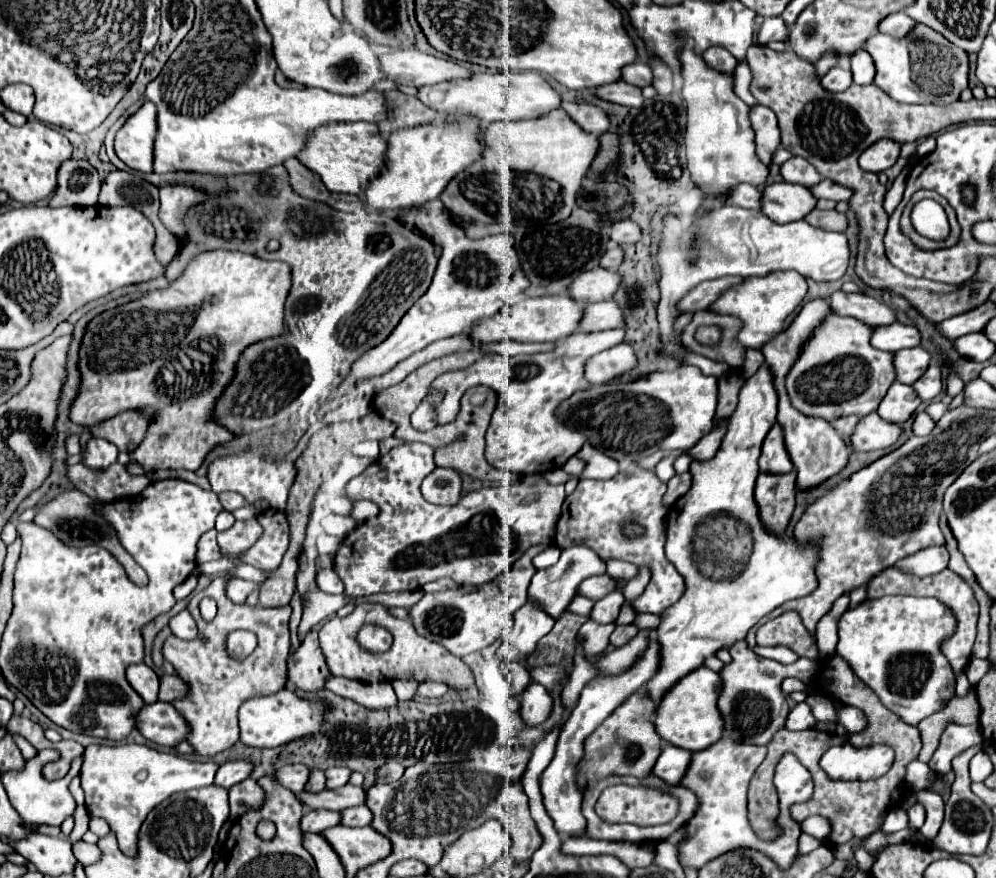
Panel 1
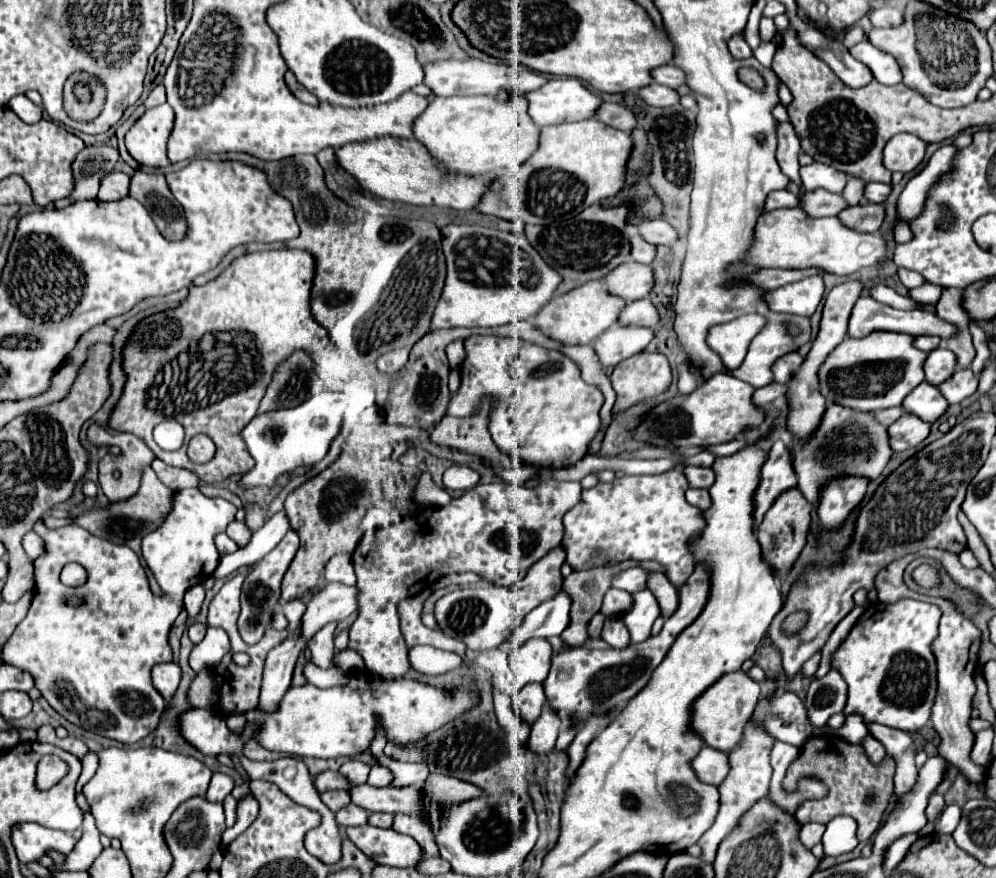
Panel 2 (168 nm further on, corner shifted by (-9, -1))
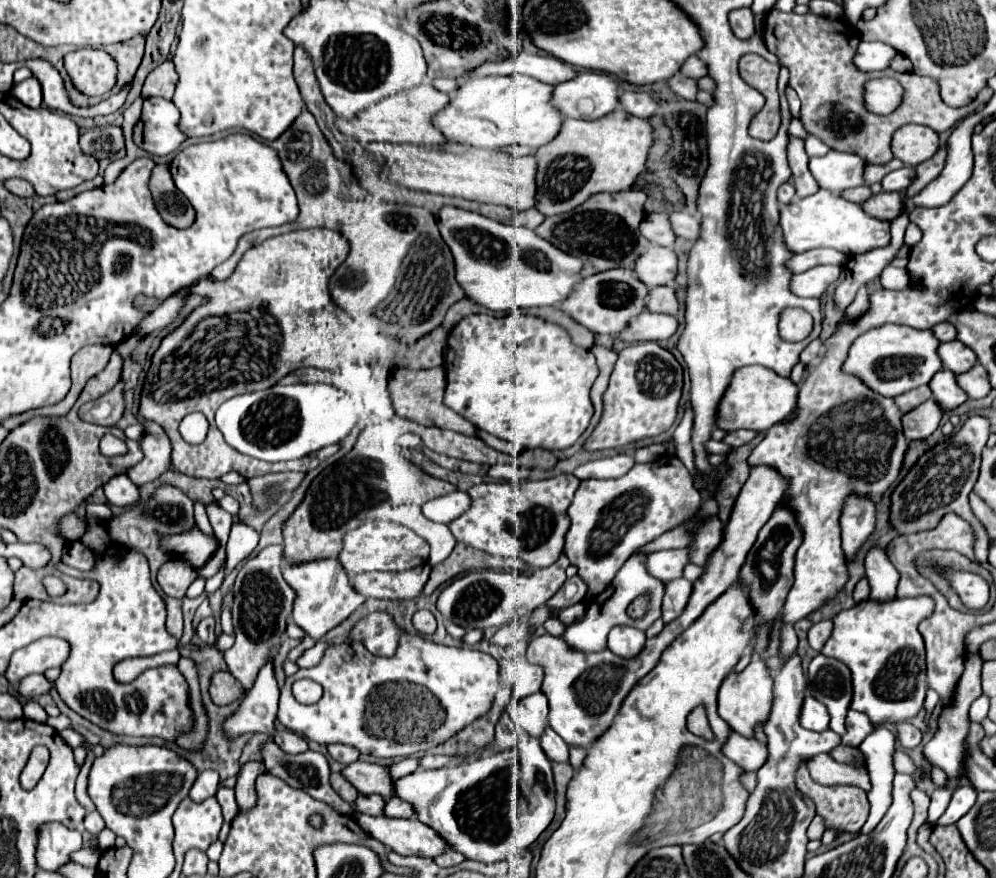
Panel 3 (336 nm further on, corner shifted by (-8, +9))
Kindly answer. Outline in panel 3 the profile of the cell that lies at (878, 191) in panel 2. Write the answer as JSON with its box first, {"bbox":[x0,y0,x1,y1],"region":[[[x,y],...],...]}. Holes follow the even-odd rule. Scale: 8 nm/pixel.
{"bbox":[882,166,916,192],"region":[[[904,166],[904,168],[894,170],[894,172],[890,172],[888,176],[884,176],[884,180],[882,180],[882,188],[884,188],[884,190],[888,190],[888,192],[892,192],[892,190],[904,192],[904,190],[908,188],[908,184],[912,184],[912,180],[914,180],[914,178],[916,178],[914,168]]]}

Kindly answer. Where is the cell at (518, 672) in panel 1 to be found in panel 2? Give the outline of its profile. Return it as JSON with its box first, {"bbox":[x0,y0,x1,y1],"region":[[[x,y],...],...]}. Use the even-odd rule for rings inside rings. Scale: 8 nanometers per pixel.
{"bbox":[517,682,545,724],"region":[[[537,682],[527,684],[519,692],[519,700],[521,700],[521,704],[517,708],[519,710],[519,716],[525,722],[533,724],[537,720],[537,716],[541,714],[541,708],[543,708],[543,702],[545,702],[545,692],[541,690],[541,684],[537,684]]]}

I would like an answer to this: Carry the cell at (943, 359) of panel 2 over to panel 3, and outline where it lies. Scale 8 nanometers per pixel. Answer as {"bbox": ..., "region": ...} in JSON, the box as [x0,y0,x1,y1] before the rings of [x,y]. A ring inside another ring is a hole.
{"bbox":[938,340,978,374],"region":[[[960,340],[940,344],[938,354],[940,354],[944,366],[950,368],[950,370],[956,372],[956,374],[968,372],[968,370],[978,362],[978,360],[976,360],[976,354],[974,354],[966,344],[962,344]]]}

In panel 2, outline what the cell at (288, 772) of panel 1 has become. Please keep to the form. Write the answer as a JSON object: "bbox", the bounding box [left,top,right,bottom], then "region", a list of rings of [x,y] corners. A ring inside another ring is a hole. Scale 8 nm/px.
{"bbox":[313,772,351,792],"region":[[[321,772],[313,778],[317,792],[325,792],[325,790],[335,790],[335,788],[343,788],[349,790],[351,784],[339,774],[339,772]]]}

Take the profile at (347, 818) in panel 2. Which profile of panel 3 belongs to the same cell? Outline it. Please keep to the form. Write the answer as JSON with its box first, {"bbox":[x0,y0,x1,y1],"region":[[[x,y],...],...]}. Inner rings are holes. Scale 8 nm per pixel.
{"bbox":[354,794,386,816],"region":[[[360,794],[358,800],[354,802],[354,808],[356,808],[356,812],[362,812],[362,814],[380,816],[384,812],[384,804],[386,804],[386,800],[378,794],[370,794],[370,796]]]}

